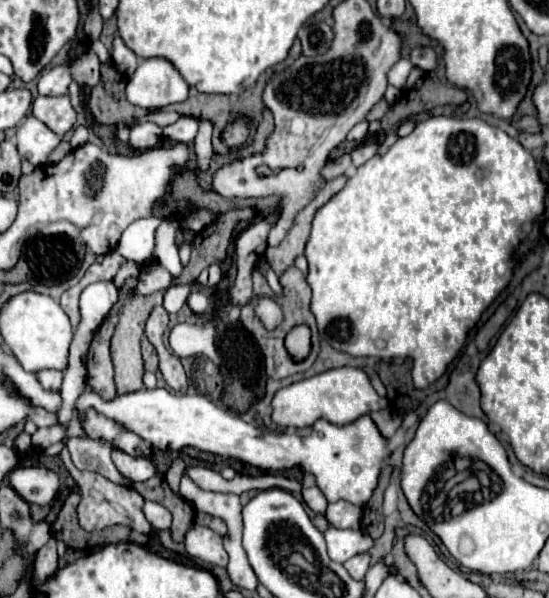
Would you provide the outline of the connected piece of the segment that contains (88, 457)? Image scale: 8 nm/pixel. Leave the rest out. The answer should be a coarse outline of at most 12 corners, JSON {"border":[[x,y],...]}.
{"border":[[70,438],[66,442],[78,470],[92,470],[122,482],[110,460],[114,444]]}

